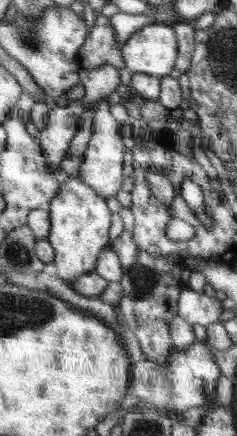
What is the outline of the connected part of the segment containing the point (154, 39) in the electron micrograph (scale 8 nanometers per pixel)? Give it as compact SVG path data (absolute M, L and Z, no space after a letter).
M158 23L141 27L121 49L125 67L132 73L161 78L175 69L178 44L173 24Z

